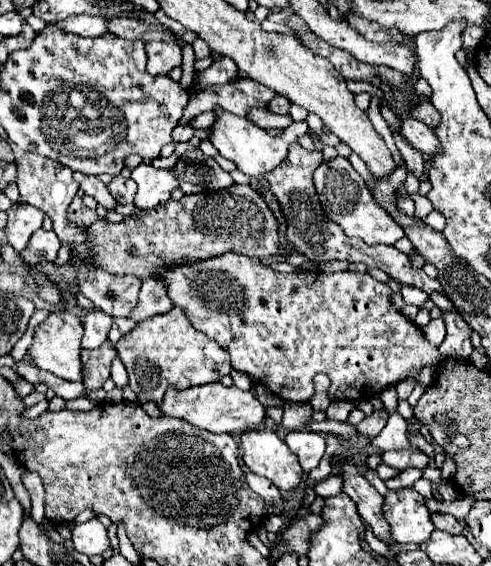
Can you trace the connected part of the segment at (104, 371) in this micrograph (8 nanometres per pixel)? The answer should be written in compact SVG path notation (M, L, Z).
M105 341L101 347L97 349L83 349L81 351L81 361L85 361L85 387L87 393L99 389L107 379L109 379L109 369L111 369L111 361L117 357L115 345L111 341Z

